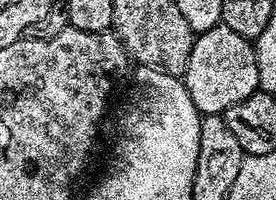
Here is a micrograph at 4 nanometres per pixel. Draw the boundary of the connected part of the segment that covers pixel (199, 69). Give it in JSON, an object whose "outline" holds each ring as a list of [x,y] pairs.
{"outline":[[[223,24],[197,33],[192,40],[190,60],[182,81],[186,92],[190,92],[190,100],[194,100],[194,108],[201,115],[223,114],[238,104],[238,100],[246,100],[246,96],[260,89],[256,47],[246,36],[238,36],[238,32]]]}

